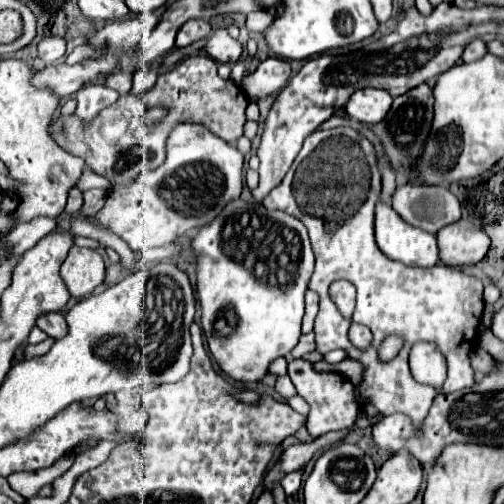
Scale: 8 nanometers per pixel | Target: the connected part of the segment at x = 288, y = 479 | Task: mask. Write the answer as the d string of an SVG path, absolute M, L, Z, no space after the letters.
M302 470L286 474L286 476L284 476L284 480L282 480L282 488L284 488L286 496L296 494L296 492L298 492L298 488L300 488L300 484L302 484Z

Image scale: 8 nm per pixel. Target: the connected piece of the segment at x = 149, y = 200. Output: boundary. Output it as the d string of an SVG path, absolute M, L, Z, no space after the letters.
M178 124L166 144L166 162L154 172L142 172L134 182L110 190L96 220L118 234L134 252L166 246L192 228L214 220L242 192L244 156L234 144L222 142L198 124Z

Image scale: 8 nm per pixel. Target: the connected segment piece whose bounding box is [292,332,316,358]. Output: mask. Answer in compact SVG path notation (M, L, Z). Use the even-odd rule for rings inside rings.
M310 332L310 334L302 334L300 342L298 342L296 348L292 350L292 356L294 356L294 358L300 358L302 354L312 352L312 350L316 350L316 344L314 344L314 332Z

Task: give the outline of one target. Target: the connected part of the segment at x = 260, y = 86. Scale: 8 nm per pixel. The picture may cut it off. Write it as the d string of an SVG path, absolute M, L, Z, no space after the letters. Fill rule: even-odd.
M268 56L260 66L246 78L242 78L242 90L256 102L264 100L270 94L280 92L290 78L290 64L282 58Z

